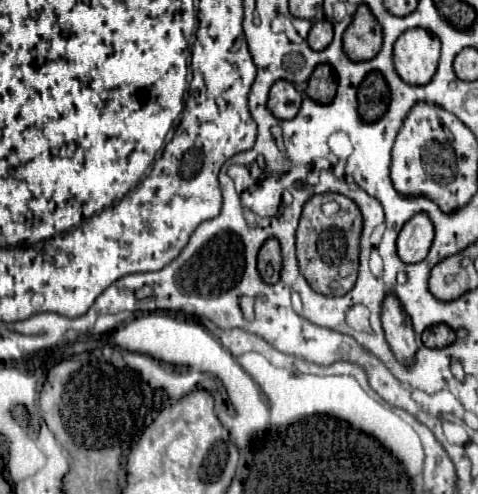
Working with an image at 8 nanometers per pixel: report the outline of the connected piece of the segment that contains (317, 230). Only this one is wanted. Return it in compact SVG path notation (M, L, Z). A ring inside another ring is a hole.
M325 192L325 194L315 194L307 200L297 228L297 262L301 274L311 284L313 290L325 296L343 296L355 286L357 268L359 268L361 228L363 228L361 210L351 198L335 192ZM325 200L339 202L339 212L333 216L325 216L321 212L321 204Z

